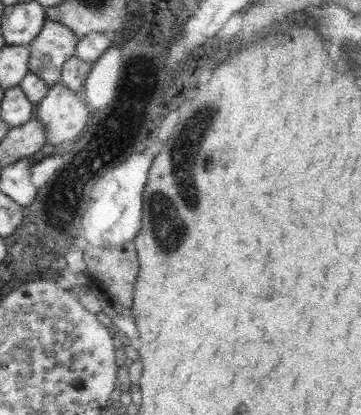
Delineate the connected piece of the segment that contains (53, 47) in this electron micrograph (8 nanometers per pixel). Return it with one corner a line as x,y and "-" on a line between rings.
46,19
40,34
29,44
29,72
39,76
50,87
60,82
63,65
75,54
79,38
61,22

